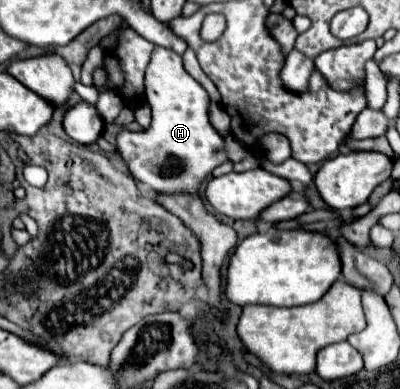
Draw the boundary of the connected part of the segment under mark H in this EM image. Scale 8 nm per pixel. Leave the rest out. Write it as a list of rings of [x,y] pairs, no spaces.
[[[160,46],[152,52],[144,88],[152,110],[152,124],[142,132],[122,128],[116,136],[116,150],[120,150],[120,156],[136,182],[144,182],[156,192],[196,192],[200,182],[226,160],[222,136],[208,120],[208,94],[192,76],[188,76],[182,58]]]

